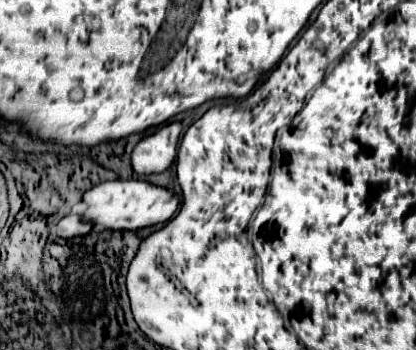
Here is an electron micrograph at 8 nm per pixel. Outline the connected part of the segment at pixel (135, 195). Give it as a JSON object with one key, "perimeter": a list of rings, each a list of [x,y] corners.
{"perimeter":[[[119,179],[119,181],[105,181],[95,185],[83,195],[83,203],[87,205],[87,213],[83,215],[87,221],[91,219],[99,227],[119,231],[119,229],[143,229],[143,227],[167,223],[177,213],[181,205],[181,197],[175,191],[153,185],[149,181]]]}

